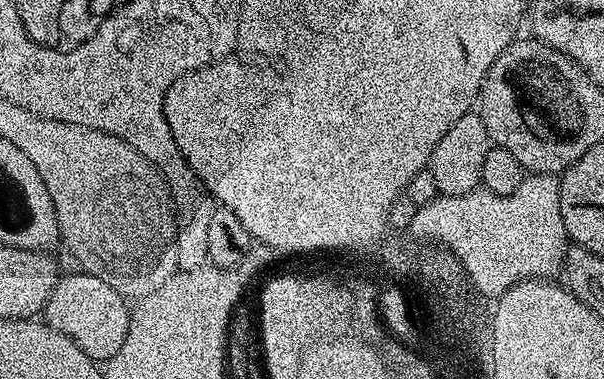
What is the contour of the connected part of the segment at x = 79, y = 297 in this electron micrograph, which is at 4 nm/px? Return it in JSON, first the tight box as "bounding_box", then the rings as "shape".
{"bounding_box":[42,274,130,362],"shape":[[[87,274],[68,276],[57,283],[50,294],[42,316],[49,328],[62,336],[69,336],[88,357],[97,362],[109,360],[122,346],[128,329],[130,308],[125,297],[116,293],[102,278]]]}

